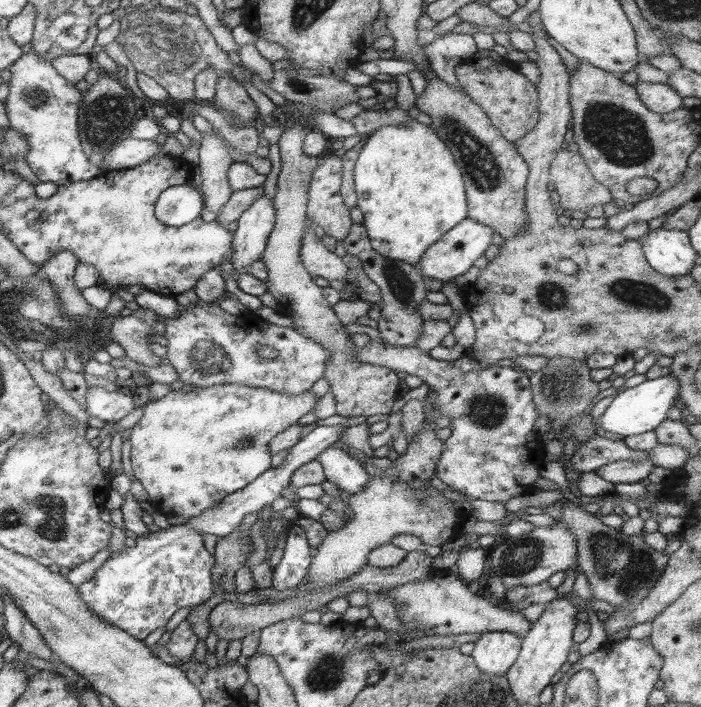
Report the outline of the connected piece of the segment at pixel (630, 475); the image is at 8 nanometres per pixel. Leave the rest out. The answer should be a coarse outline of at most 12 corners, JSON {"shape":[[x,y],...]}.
{"shape":[[621,460],[593,474],[611,484],[643,484],[655,466]]}

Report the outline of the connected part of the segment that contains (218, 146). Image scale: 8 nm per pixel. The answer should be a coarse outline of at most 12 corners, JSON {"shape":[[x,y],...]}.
{"shape":[[215,136],[199,144],[199,186],[205,208],[219,214],[233,194],[233,160]]}

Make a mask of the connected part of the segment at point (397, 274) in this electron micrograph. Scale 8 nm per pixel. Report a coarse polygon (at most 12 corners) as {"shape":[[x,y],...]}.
{"shape":[[363,224],[341,246],[381,290],[377,332],[413,348],[427,302],[419,270],[375,254]]}

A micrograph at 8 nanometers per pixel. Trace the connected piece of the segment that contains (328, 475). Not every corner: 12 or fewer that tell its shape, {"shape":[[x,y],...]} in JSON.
{"shape":[[341,448],[317,456],[325,480],[349,494],[371,480]]}

